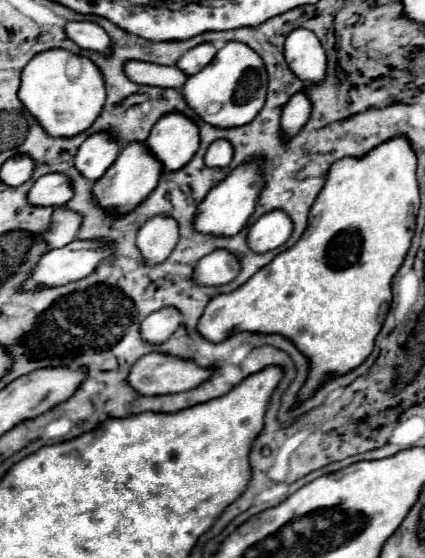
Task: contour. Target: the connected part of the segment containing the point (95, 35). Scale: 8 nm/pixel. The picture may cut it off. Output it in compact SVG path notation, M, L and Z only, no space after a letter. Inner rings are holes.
M69 22L65 32L83 50L93 50L93 52L99 52L103 56L111 54L109 34L93 22Z

